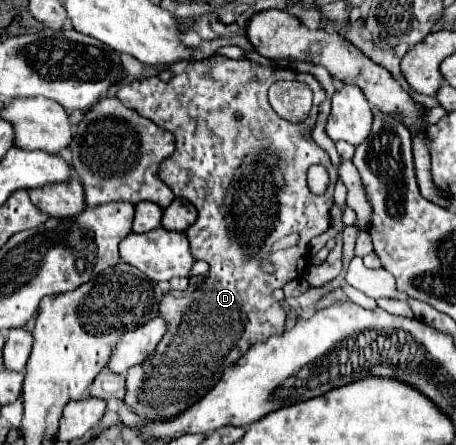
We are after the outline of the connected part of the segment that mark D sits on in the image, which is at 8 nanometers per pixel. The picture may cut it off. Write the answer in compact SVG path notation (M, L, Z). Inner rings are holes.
M216 54L212 58L188 64L182 74L172 76L168 82L162 82L158 76L142 78L120 88L116 96L122 100L126 108L136 110L140 116L152 120L160 128L174 134L176 150L160 166L160 178L172 188L176 196L190 200L198 208L198 220L186 230L186 236L190 240L194 258L206 260L210 264L210 276L200 286L200 292L192 292L186 298L174 298L172 294L166 294L162 298L160 316L164 316L168 332L156 346L154 356L150 356L142 366L138 366L136 378L128 378L126 374L124 402L132 406L142 418L170 418L182 412L188 404L196 402L204 392L208 392L220 378L222 370L232 366L250 346L266 342L270 336L280 334L284 328L286 312L278 304L278 300L272 298L272 292L276 288L282 288L288 280L300 278L304 274L304 270L308 268L310 238L330 228L330 208L334 204L332 194L338 180L338 172L332 166L328 152L322 150L310 138L310 132L320 112L320 104L326 100L326 92L312 74L260 66L256 62L250 64L250 60L230 60L226 56ZM276 80L302 80L310 84L310 90L314 92L314 104L312 112L304 122L288 124L280 116L276 116L266 96L270 84ZM312 164L322 164L330 174L328 190L322 196L312 194L306 184L306 172ZM294 232L300 234L300 242L296 246L286 250L272 248L274 242ZM262 260L270 260L276 266L276 272L262 272Z

